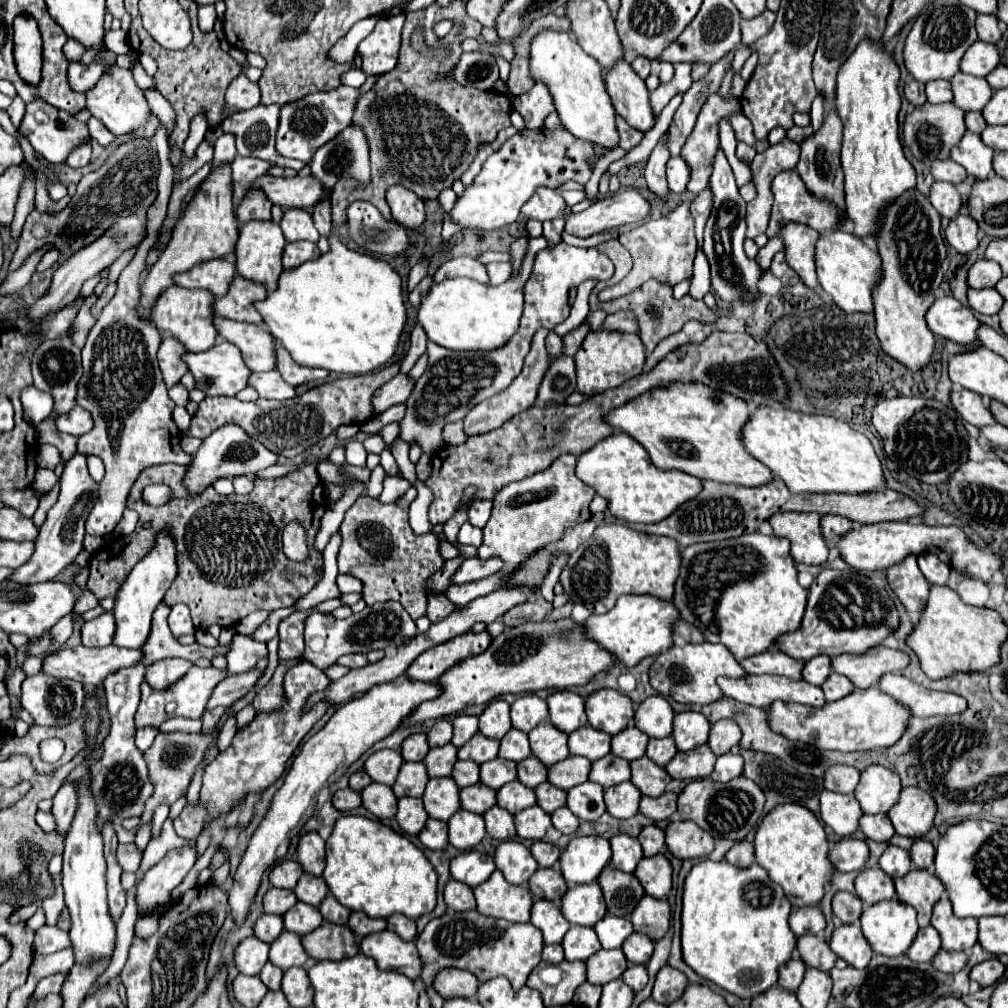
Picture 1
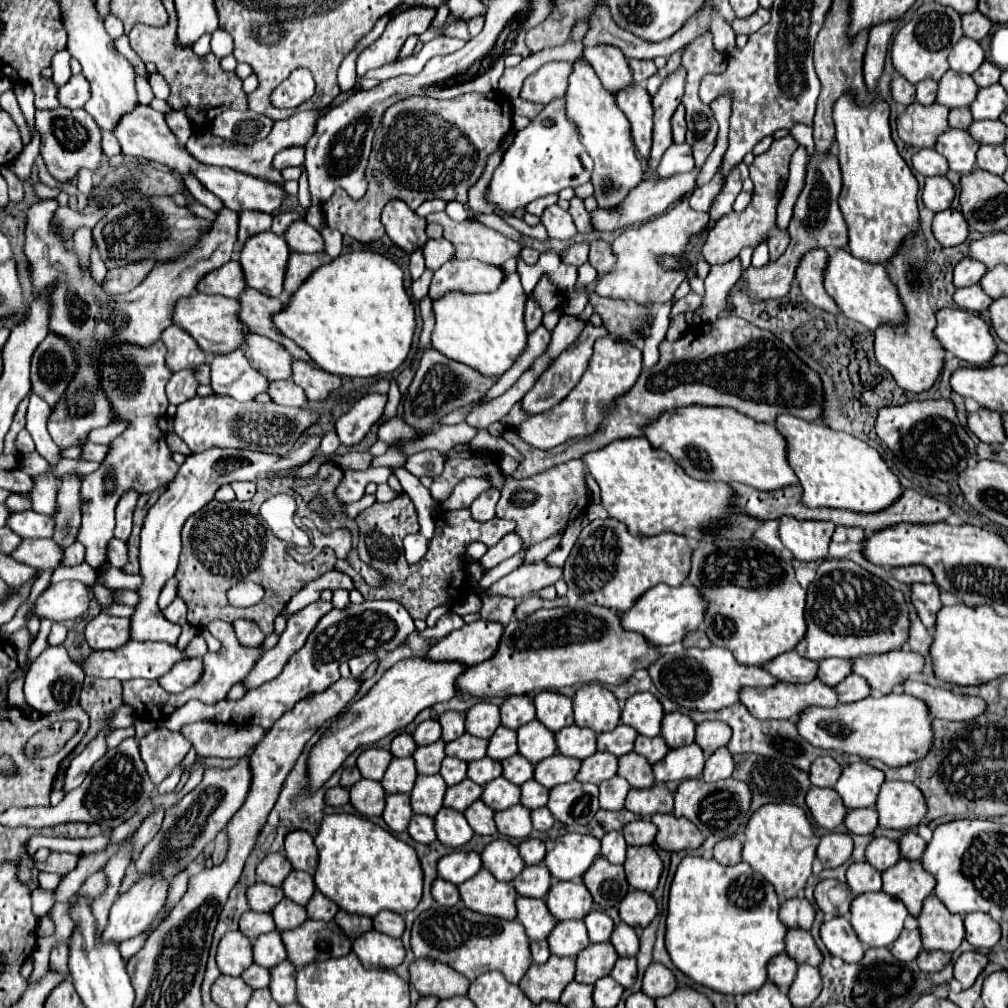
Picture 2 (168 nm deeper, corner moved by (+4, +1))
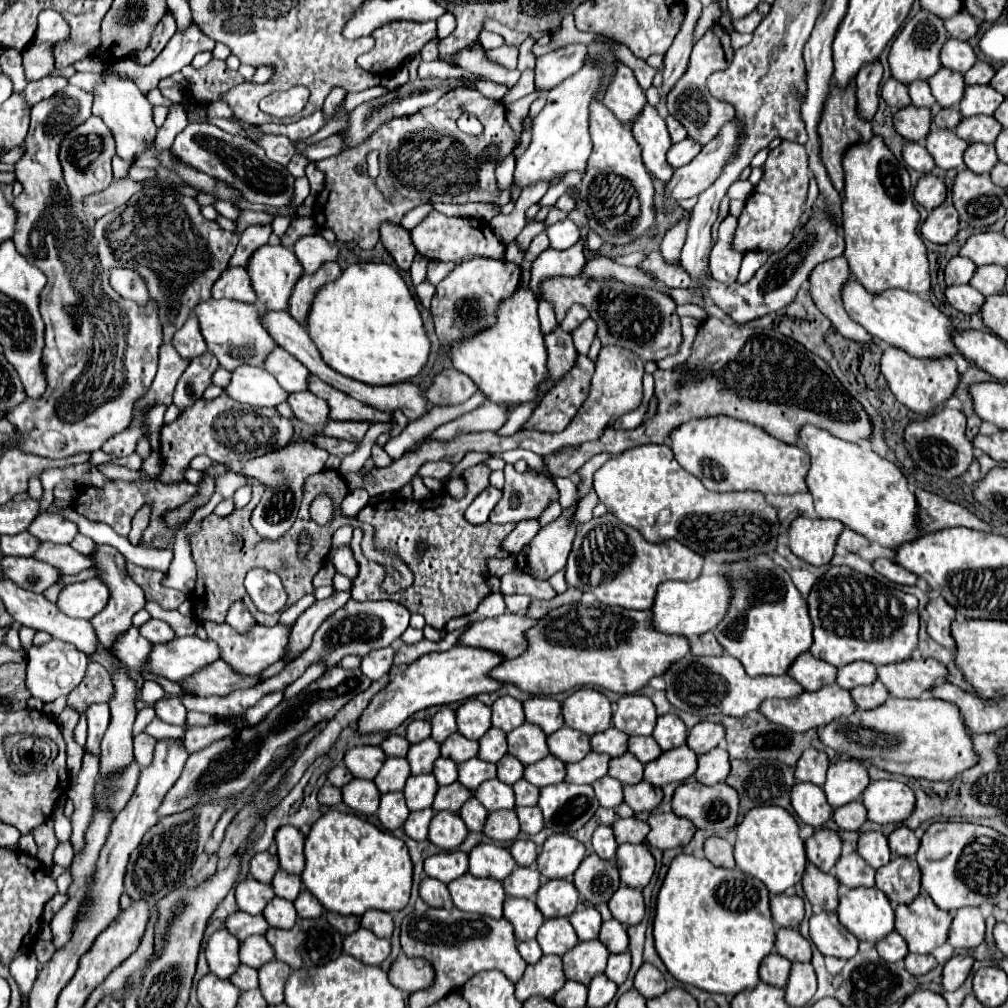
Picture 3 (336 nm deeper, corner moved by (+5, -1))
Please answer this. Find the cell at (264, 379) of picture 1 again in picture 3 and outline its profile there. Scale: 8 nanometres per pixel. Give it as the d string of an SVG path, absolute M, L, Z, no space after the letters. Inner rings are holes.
M308 390L292 392L288 396L288 404L292 408L292 414L306 424L316 426L316 424L326 424L328 420L328 404Z

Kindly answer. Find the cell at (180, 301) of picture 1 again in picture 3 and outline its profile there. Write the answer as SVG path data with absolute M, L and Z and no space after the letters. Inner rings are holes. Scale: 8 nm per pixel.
M206 300L192 310L192 314L200 322L200 332L206 340L208 350L218 358L220 366L226 370L234 370L236 366L264 366L266 354L276 346L270 334L260 324L260 308L256 304L244 304L236 300Z

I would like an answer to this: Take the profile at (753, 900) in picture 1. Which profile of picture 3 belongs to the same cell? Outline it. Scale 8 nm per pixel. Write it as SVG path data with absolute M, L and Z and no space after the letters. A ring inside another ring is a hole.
M692 854L672 860L658 892L654 944L676 980L724 996L752 990L760 982L760 962L774 950L774 942L770 896L758 878L738 868L716 868L710 860Z

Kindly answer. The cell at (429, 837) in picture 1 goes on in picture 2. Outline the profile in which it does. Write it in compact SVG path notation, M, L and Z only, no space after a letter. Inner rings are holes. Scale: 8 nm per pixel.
M413 814L407 832L409 832L409 836L411 836L415 842L421 842L421 844L431 844L431 842L435 842L433 818L429 818L429 816Z

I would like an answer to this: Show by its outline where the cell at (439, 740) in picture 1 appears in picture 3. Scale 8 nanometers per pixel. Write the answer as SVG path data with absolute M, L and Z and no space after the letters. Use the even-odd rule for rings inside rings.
M412 720L406 730L406 740L410 744L418 744L430 736L430 722L424 720Z

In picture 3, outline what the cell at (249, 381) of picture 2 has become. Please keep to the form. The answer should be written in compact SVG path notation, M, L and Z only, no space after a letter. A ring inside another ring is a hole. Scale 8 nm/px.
M238 366L232 370L230 384L224 388L224 392L236 402L256 408L276 406L288 398L288 392L280 388L276 378L264 368L256 366Z

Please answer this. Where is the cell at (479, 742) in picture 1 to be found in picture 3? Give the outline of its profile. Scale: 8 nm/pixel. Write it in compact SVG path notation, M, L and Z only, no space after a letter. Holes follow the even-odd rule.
M452 734L442 744L442 756L444 758L450 758L450 760L454 760L458 764L462 764L462 762L478 756L478 750L480 750L478 742L476 740L468 740L462 734Z

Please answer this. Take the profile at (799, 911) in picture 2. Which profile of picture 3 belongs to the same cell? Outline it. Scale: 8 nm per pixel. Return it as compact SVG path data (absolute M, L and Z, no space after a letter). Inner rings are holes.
M778 894L770 898L770 910L778 928L798 928L804 918L804 900L796 894Z

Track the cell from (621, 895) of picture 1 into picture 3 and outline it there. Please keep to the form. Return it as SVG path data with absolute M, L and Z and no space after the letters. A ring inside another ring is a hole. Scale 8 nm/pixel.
M596 854L586 856L574 872L574 886L578 888L580 896L594 906L608 902L608 898L612 898L612 894L620 888L616 862L602 860Z

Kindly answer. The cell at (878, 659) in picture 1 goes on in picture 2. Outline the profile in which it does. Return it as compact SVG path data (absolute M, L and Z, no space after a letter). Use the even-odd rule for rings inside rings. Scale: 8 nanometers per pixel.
M907 648L853 660L853 672L865 676L865 680L869 680L869 686L877 694L889 694L897 690L911 674L919 674L923 666L925 658Z

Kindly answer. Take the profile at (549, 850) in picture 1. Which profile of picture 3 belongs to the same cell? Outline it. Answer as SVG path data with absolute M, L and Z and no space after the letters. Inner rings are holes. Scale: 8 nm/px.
M516 840L510 848L514 860L518 862L518 866L534 866L536 862L536 844L532 840Z

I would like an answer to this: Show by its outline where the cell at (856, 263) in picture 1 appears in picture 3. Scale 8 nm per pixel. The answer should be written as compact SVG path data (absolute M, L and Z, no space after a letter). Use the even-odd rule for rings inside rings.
M850 278L842 290L842 302L848 316L854 322L858 322L868 334L890 346L902 348L910 356L942 358L958 352L950 338L954 330L950 318L946 318L938 308L934 308L932 302L922 300L914 292L894 288L894 290L884 290L880 294L872 294L864 290L864 286L860 286L854 278Z

